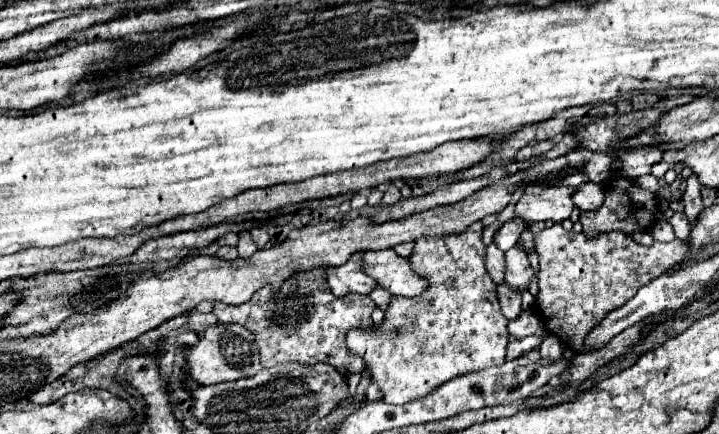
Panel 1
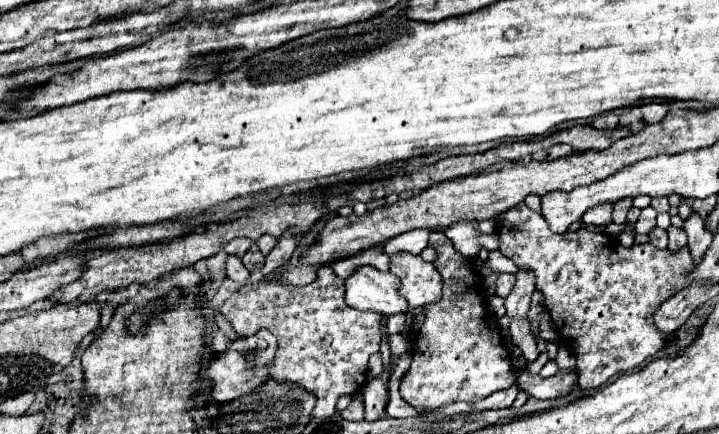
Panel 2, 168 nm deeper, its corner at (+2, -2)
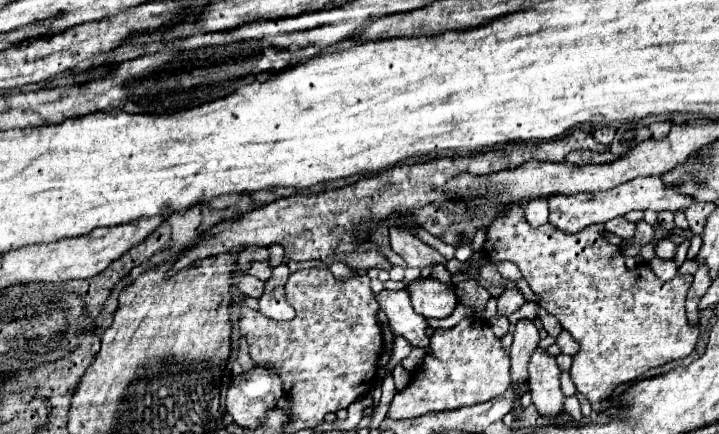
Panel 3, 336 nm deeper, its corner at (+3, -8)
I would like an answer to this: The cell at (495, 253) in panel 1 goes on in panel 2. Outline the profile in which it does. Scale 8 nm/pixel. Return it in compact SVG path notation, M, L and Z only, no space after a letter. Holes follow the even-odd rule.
M501 272L501 274L497 276L497 290L495 290L495 294L505 298L505 296L511 292L513 284L515 284L515 276L513 276L513 274L507 274L507 272Z

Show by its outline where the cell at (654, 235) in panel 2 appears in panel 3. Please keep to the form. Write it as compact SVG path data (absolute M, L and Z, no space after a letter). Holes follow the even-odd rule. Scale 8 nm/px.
M664 238L658 242L656 246L656 256L662 258L662 260L672 260L676 254L676 244L670 240L670 238Z

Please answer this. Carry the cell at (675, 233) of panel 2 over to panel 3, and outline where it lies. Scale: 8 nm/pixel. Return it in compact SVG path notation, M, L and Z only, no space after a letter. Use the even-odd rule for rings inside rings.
M652 258L648 264L650 264L652 272L654 272L654 274L656 274L660 280L664 280L664 282L672 280L672 278L676 276L676 272L678 272L676 262L672 262L672 260L660 260L660 258Z

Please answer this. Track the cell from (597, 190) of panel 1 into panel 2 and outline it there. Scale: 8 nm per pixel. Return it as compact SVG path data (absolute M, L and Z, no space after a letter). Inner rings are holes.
M603 202L601 206L593 206L593 210L587 210L583 214L583 222L585 224L597 224L597 226L609 224L611 222L611 210L613 210L613 206L609 202Z

